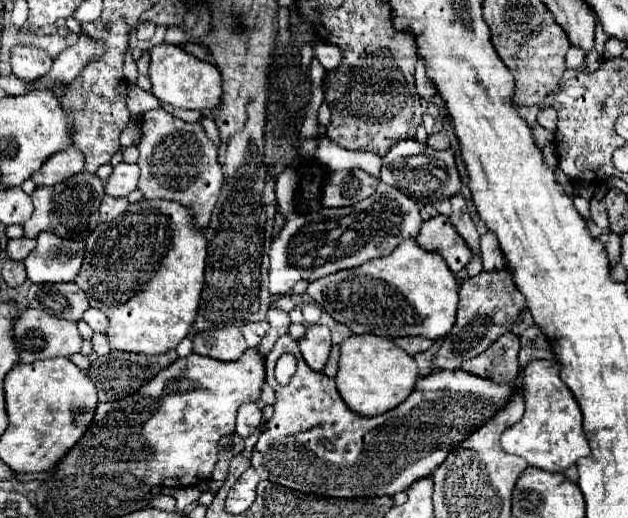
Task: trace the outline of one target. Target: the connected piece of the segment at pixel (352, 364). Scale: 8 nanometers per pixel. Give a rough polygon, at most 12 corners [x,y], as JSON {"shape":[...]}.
{"shape":[[352,334],[334,380],[372,418],[410,396],[418,366],[388,338]]}

